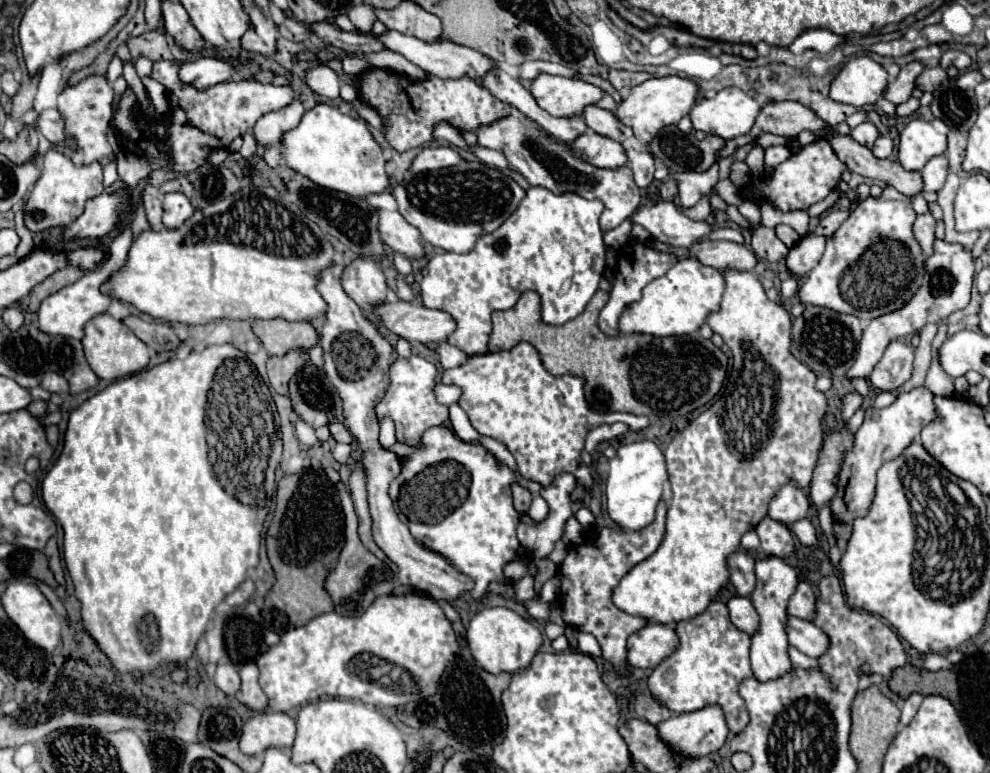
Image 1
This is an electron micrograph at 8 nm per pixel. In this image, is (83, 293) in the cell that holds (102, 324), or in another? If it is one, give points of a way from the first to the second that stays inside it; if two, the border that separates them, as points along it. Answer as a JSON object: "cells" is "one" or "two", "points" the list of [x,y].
{"cells":"two","points":[[81,340],[84,337],[84,327],[88,324],[88,321],[92,317],[106,312]]}

